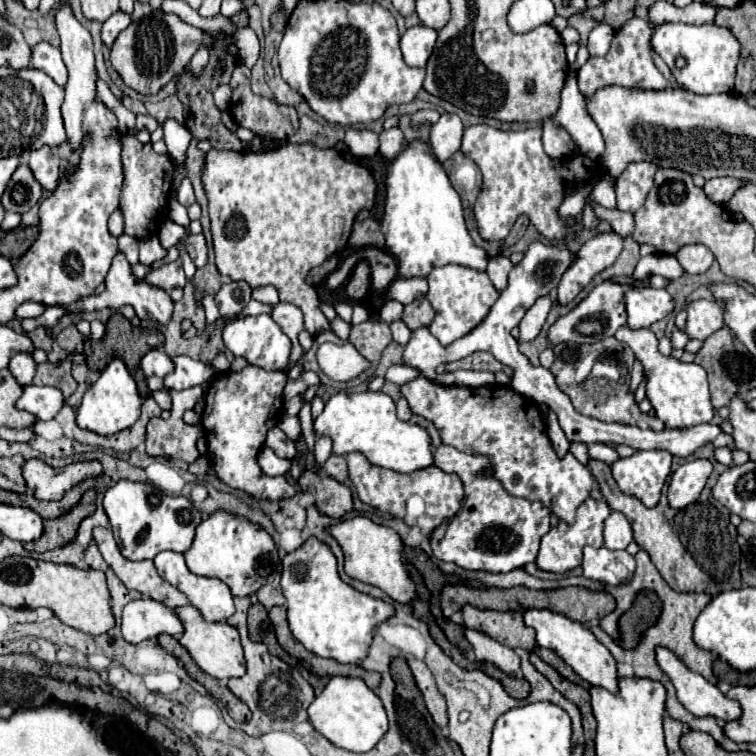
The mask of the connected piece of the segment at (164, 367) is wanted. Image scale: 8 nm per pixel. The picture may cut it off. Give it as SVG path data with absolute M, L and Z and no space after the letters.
M152 349L148 351L144 357L142 357L142 371L144 375L158 375L158 377L164 377L168 373L172 373L172 359L160 351L160 349Z

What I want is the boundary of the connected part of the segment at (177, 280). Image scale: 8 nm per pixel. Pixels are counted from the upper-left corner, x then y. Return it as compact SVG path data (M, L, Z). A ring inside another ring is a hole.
M172 261L172 263L166 263L162 267L158 267L156 271L148 273L146 275L146 281L156 285L156 287L162 287L164 291L170 291L174 287L180 287L180 285L186 285L186 275L184 275L184 269L182 269L182 261Z

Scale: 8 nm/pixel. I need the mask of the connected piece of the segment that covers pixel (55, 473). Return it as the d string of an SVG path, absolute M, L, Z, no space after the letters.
M28 459L22 467L26 485L34 489L36 499L50 499L58 501L66 489L74 487L82 479L90 475L100 475L102 465L98 461L82 461L82 463L72 463L64 469L54 469L46 465L42 459Z

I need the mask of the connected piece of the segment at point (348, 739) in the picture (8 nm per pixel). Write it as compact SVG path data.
M332 677L308 707L308 715L318 733L322 733L334 745L354 753L370 751L388 729L386 711L380 697L362 679L354 677Z

